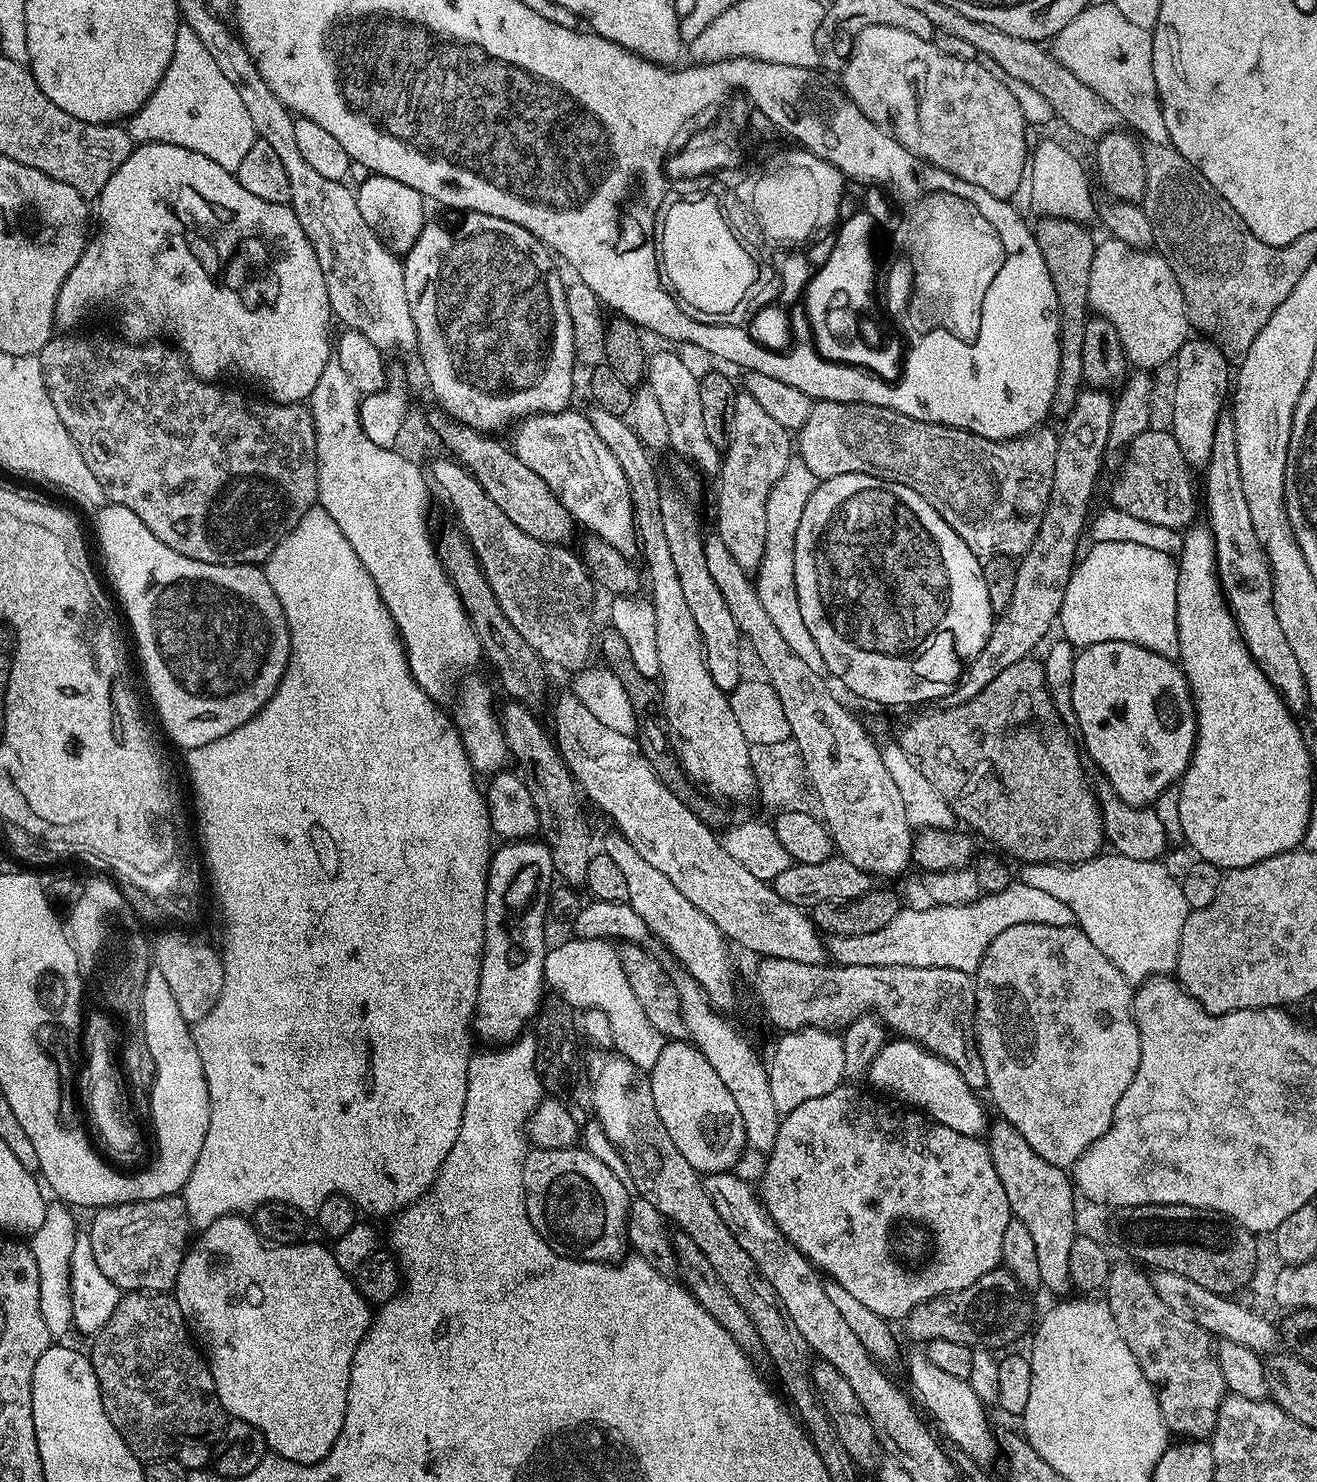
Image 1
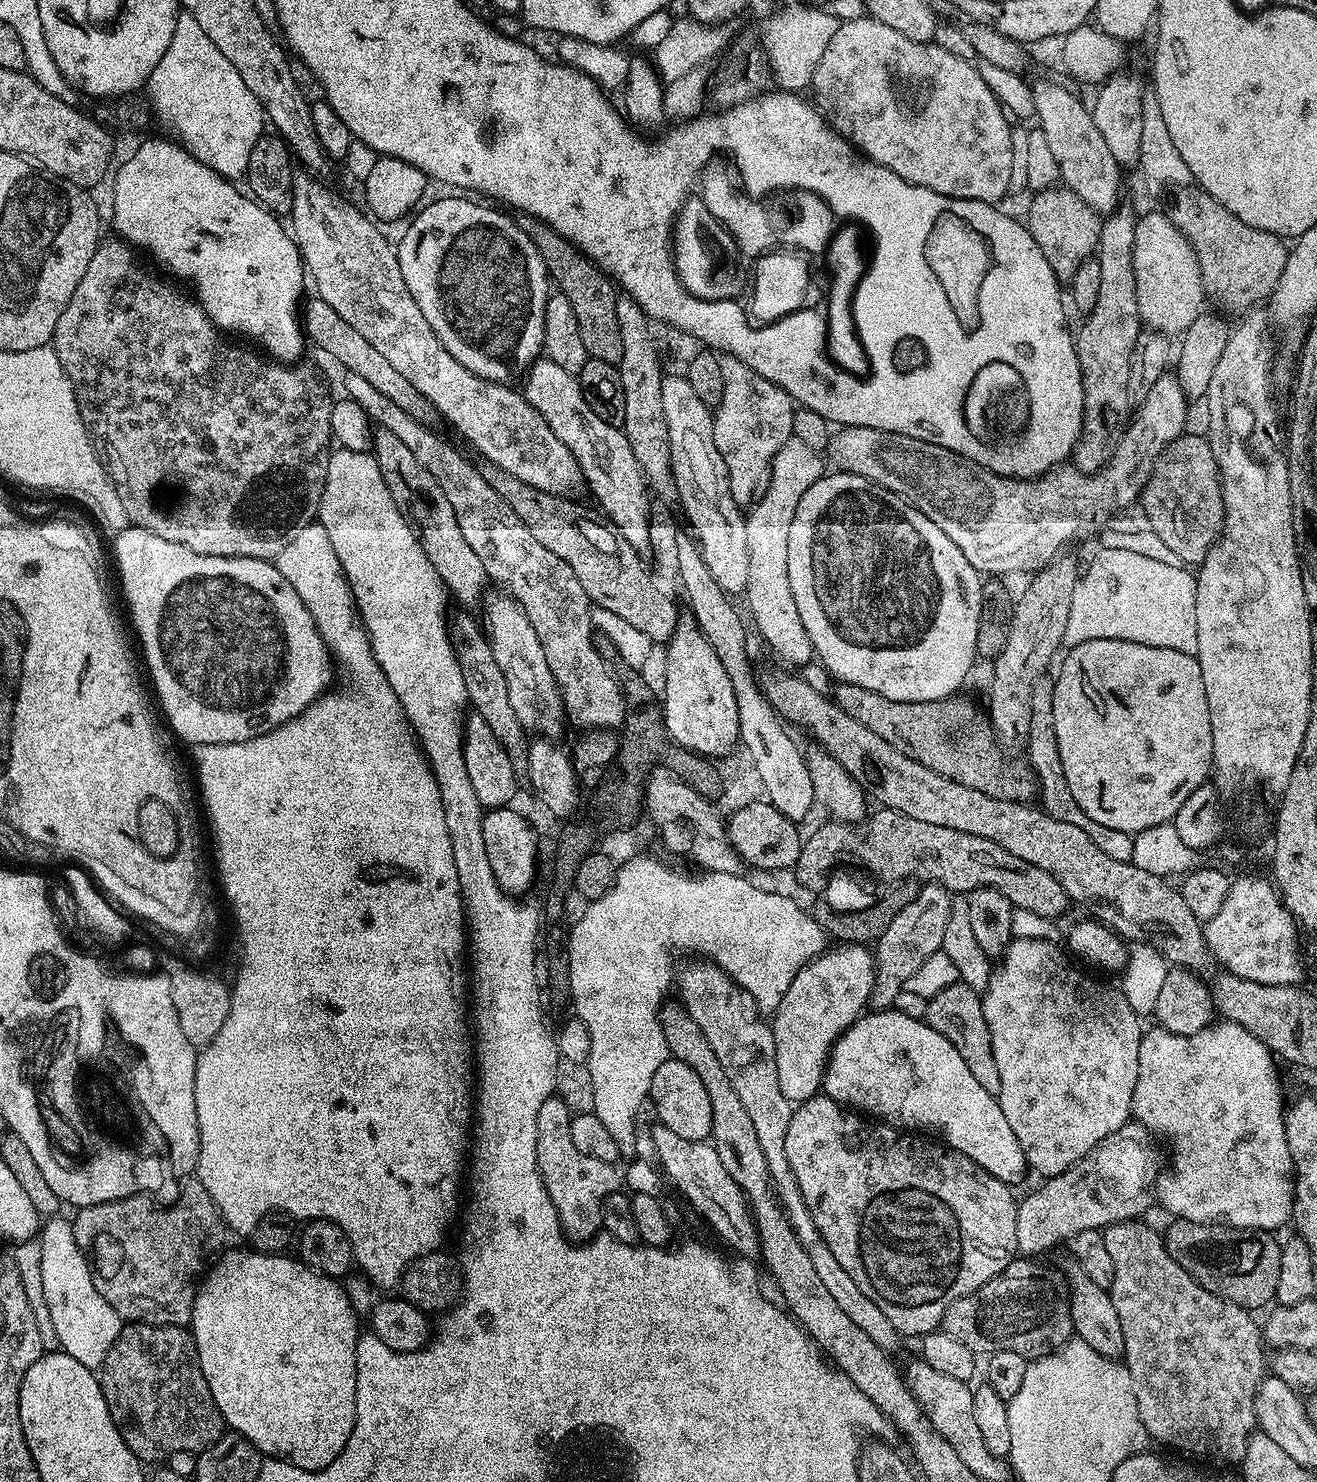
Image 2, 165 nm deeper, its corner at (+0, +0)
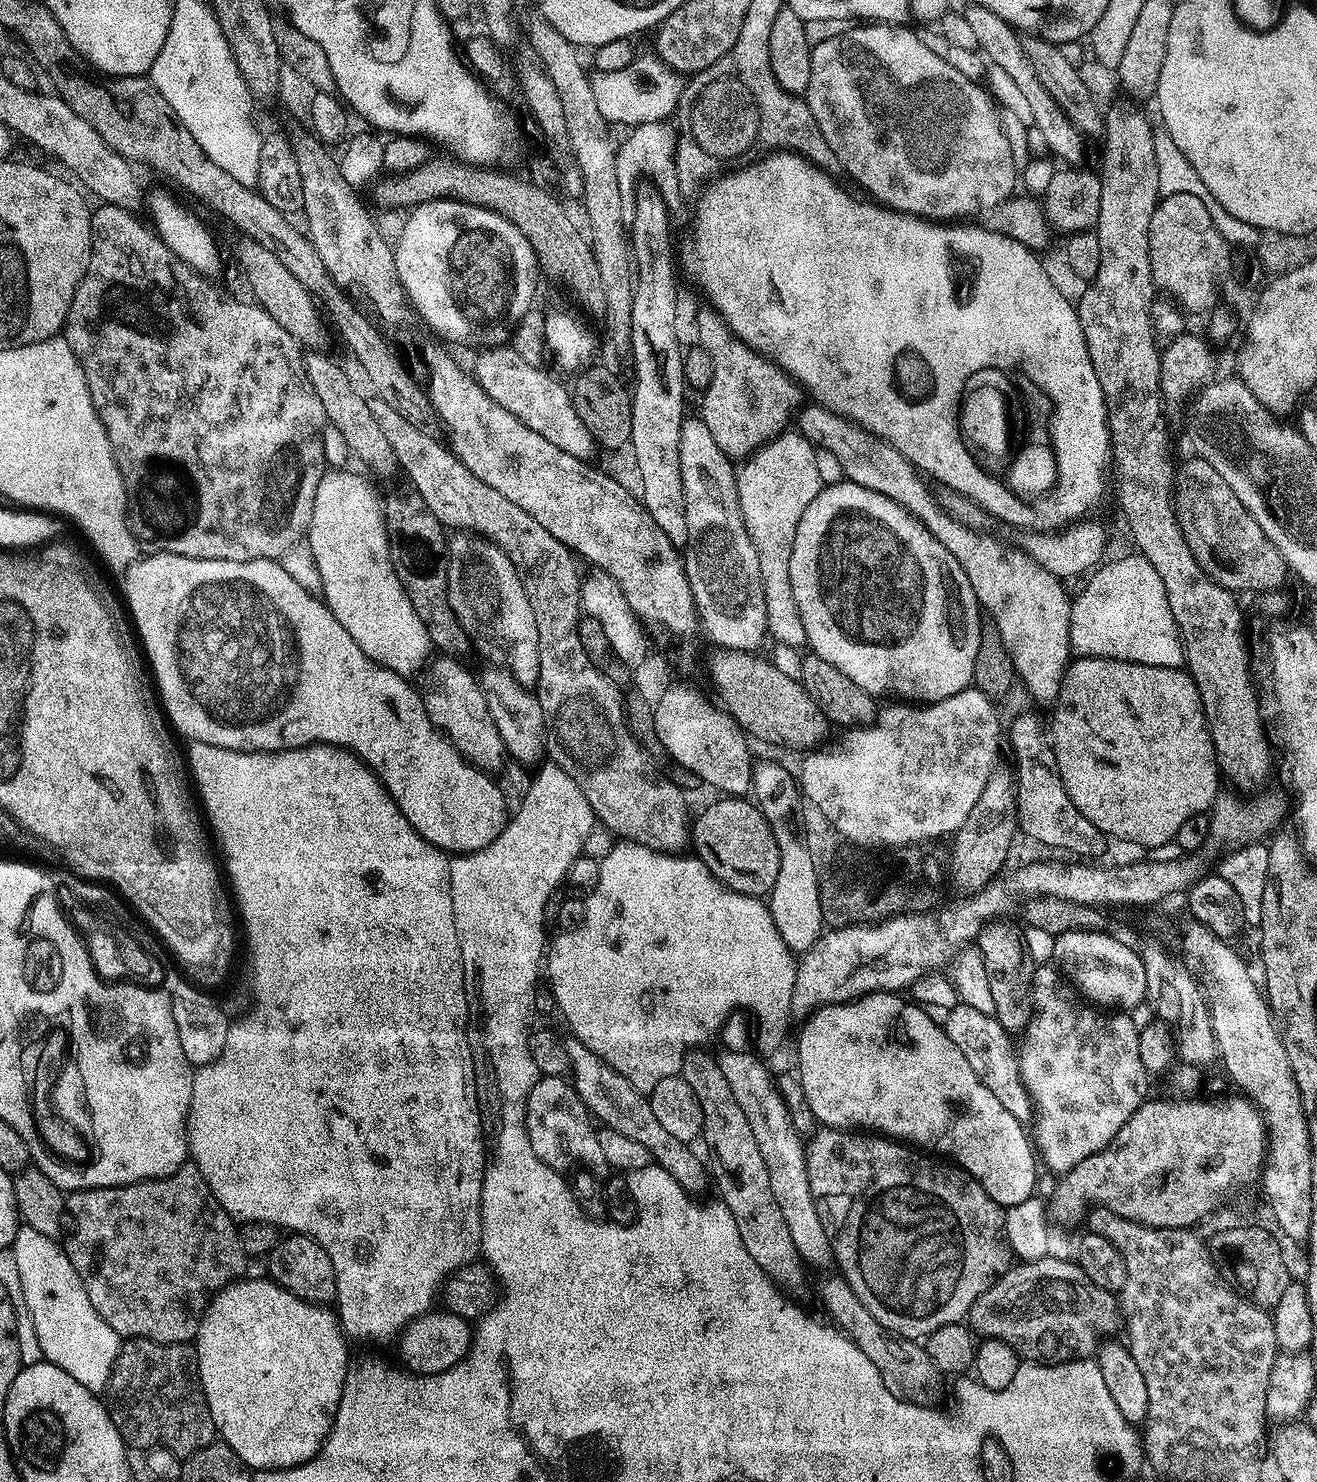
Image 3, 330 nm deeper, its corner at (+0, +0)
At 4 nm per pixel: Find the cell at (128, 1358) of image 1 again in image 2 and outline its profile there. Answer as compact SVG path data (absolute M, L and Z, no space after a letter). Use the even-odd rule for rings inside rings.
M125 1323L114 1346L110 1346L104 1364L98 1369L98 1379L114 1426L122 1434L126 1446L130 1446L130 1450L141 1462L164 1462L170 1454L179 1452L198 1454L202 1449L210 1447L226 1431L222 1414L202 1374L196 1343L187 1327L175 1324Z

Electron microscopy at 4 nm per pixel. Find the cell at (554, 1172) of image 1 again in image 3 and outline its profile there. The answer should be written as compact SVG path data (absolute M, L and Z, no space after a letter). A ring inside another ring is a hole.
M540 1076L537 1079L534 1090L530 1090L528 1095L528 1113L524 1119L524 1127L528 1129L534 1154L538 1154L538 1158L542 1158L546 1166L561 1174L583 1170L591 1172L597 1178L609 1175L606 1154L602 1154L602 1146L598 1146L597 1129L592 1128L592 1124L594 1125L592 1113L565 1077Z

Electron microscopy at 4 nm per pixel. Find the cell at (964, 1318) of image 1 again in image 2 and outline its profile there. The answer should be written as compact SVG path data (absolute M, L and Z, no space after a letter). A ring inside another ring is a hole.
M1032 1258L1008 1261L990 1282L978 1286L974 1294L958 1298L944 1314L942 1330L958 1338L977 1354L1014 1350L1029 1362L1056 1351L1073 1339L1072 1307L1068 1304L1068 1281L1063 1271L1047 1268Z

